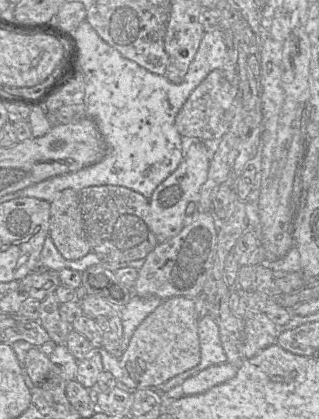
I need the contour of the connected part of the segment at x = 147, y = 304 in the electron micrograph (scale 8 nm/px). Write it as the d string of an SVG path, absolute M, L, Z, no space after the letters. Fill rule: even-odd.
M133 295L130 301L123 305L120 312L122 321L122 351L128 346L131 336L139 324L151 314L164 300L157 297L140 297Z

